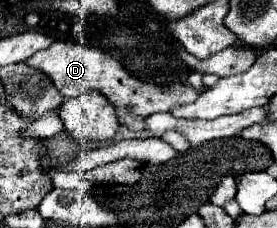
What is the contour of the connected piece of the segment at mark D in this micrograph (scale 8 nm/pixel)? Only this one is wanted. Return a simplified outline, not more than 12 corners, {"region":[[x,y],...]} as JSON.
{"region":[[55,41],[25,61],[63,97],[103,93],[121,125],[193,103],[189,85],[145,83],[109,53]]}

